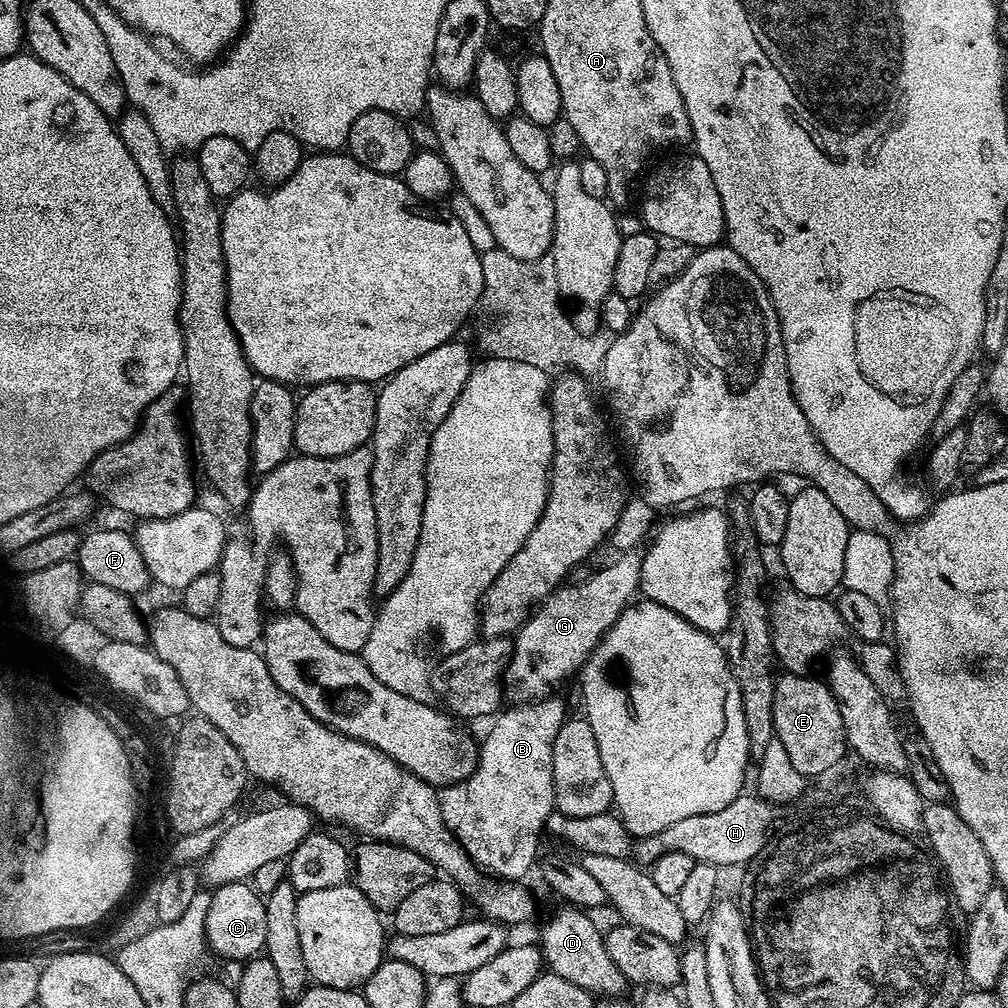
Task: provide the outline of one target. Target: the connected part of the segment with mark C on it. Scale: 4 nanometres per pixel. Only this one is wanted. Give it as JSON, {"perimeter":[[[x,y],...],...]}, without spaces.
{"perimeter":[[[251,883],[222,884],[211,893],[208,914],[204,919],[206,944],[228,960],[247,961],[264,952],[266,942],[265,897]]]}

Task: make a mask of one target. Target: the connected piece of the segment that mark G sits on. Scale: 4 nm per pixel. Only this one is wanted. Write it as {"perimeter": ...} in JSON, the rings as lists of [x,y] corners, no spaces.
{"perimeter":[[[643,545],[625,549],[620,558],[596,571],[589,580],[561,585],[521,624],[505,672],[505,695],[509,701],[517,704],[541,699],[553,689],[551,686],[566,676],[574,676],[583,667],[601,637],[637,597],[644,549]]]}

